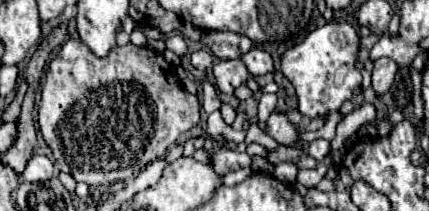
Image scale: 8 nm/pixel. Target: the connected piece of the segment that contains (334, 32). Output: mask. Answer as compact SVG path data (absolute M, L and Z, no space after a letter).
M329 22L325 26L315 28L313 32L309 32L305 36L303 42L295 44L293 48L289 48L281 54L281 72L291 80L293 88L297 92L301 114L315 118L319 114L339 110L345 100L351 100L353 90L361 84L361 72L355 68L357 48L359 48L359 34L355 32L355 28L351 28L347 22Z

